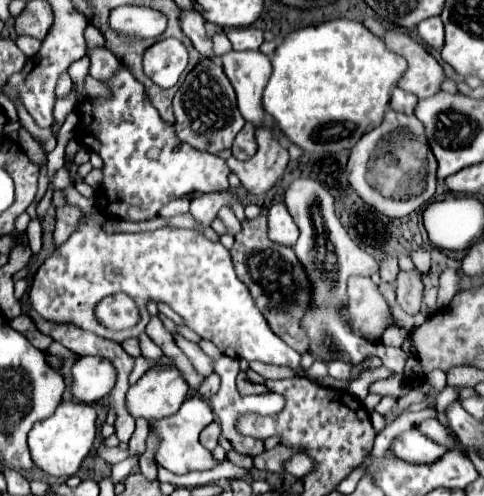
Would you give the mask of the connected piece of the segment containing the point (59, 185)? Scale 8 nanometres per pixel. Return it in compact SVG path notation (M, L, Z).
M62 166L54 176L52 176L52 186L54 186L54 190L62 190L62 188L66 188L70 184L70 174L68 174L68 170Z

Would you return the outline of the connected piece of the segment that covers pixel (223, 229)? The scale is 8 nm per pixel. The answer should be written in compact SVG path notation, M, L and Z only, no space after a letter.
M222 206L216 220L212 222L212 228L218 236L222 234L230 234L230 236L236 236L240 232L240 220L234 216L234 210L232 208L226 208Z

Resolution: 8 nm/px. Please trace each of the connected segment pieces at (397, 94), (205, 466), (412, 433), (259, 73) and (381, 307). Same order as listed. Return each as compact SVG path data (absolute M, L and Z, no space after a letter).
M394 88L392 92L392 98L390 98L390 106L398 112L404 112L404 114L412 114L414 112L414 106L416 106L418 98L410 92L404 92L400 88Z
M192 396L182 404L182 408L174 416L168 416L168 418L162 418L162 420L150 424L150 430L160 438L154 460L174 474L186 474L186 472L192 472L192 470L212 470L212 468L216 468L220 462L212 456L210 450L206 450L198 442L200 430L204 426L208 426L212 420L214 420L214 414L212 414L210 404L206 404L198 396Z
M410 428L410 430L400 432L392 444L392 450L398 458L404 458L410 464L434 462L446 452L444 446L426 438L418 428Z
M230 50L228 54L222 56L222 64L224 64L224 74L228 76L228 80L236 90L238 108L244 120L252 122L254 128L272 130L272 122L266 116L260 102L262 90L268 84L272 72L270 58L258 50L248 50L248 52Z
M352 276L348 280L348 312L354 330L372 334L374 338L384 332L390 308L368 276Z

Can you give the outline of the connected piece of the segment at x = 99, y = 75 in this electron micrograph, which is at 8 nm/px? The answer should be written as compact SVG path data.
M106 48L88 52L88 56L90 56L90 64L92 64L90 66L90 74L96 80L106 82L106 80L114 78L118 74L118 70L122 68L122 62L112 52L108 52Z

